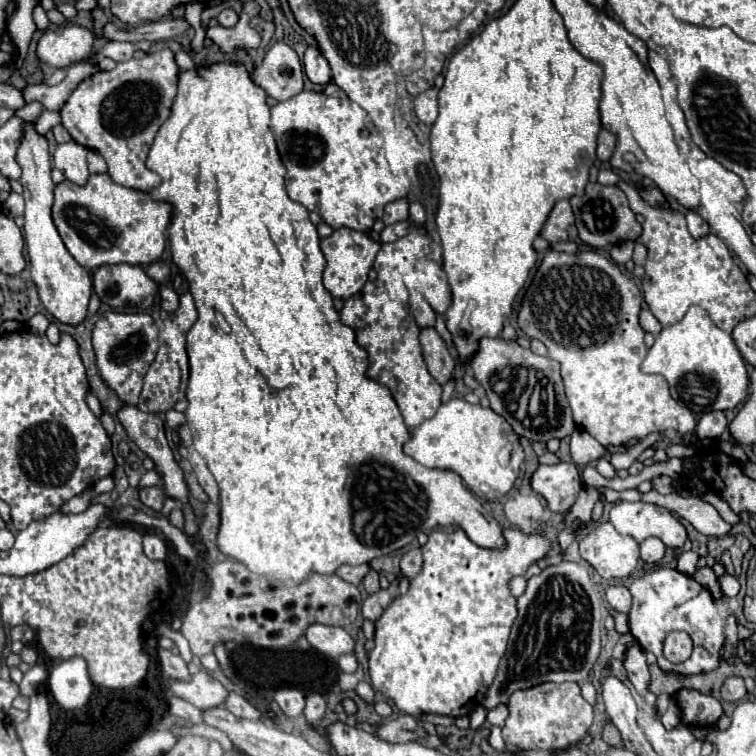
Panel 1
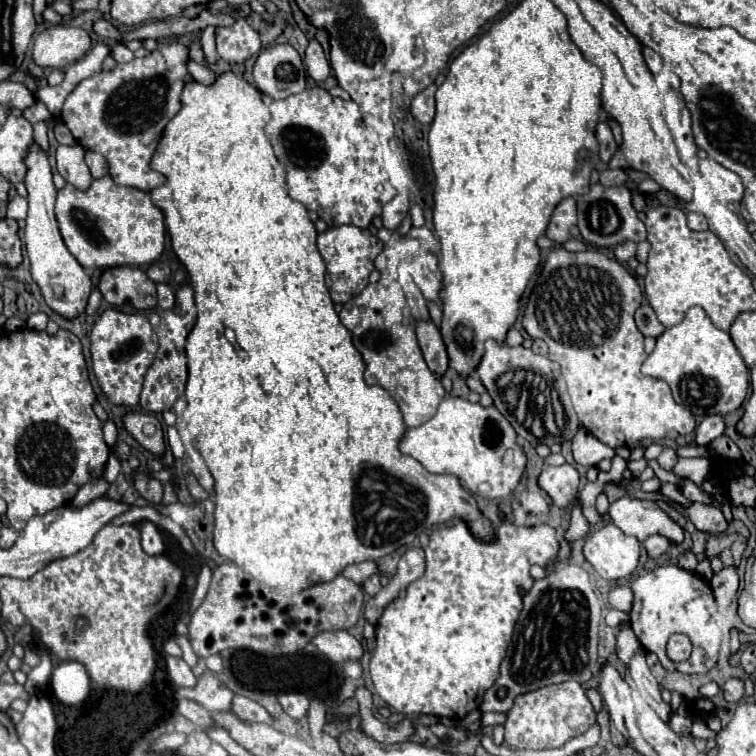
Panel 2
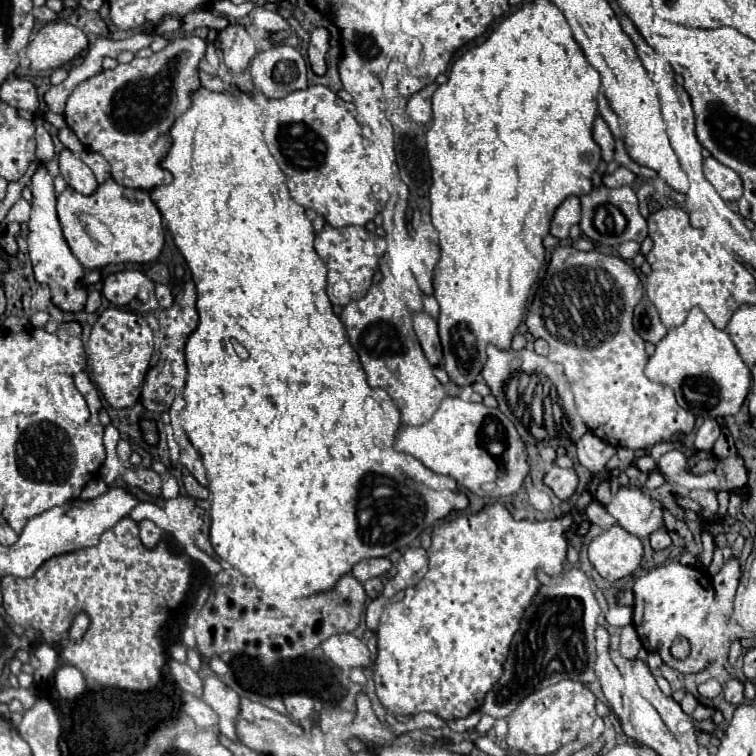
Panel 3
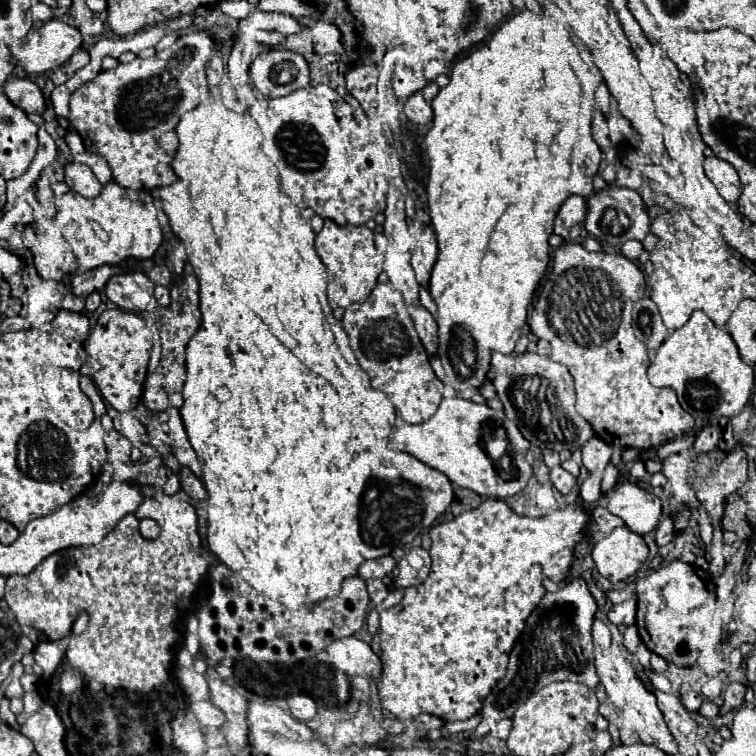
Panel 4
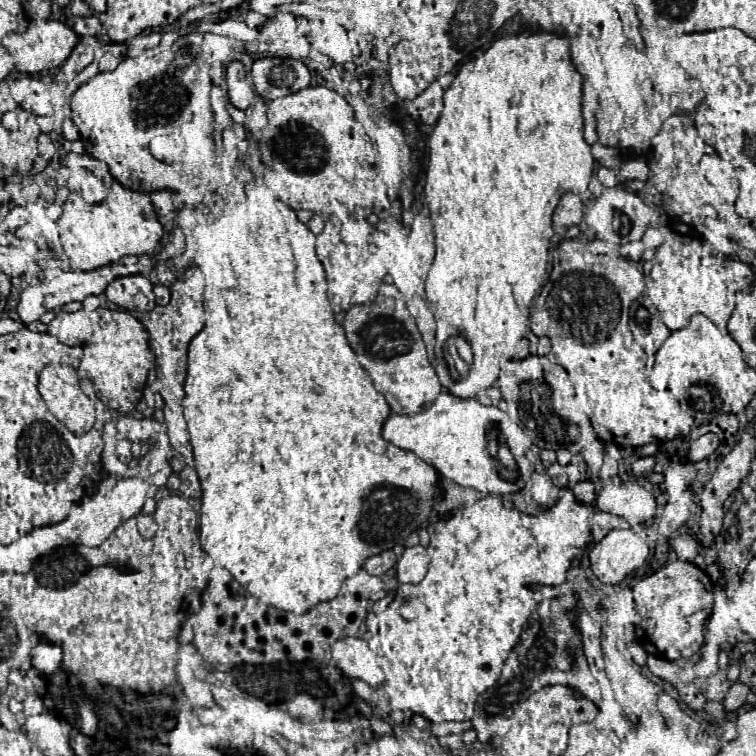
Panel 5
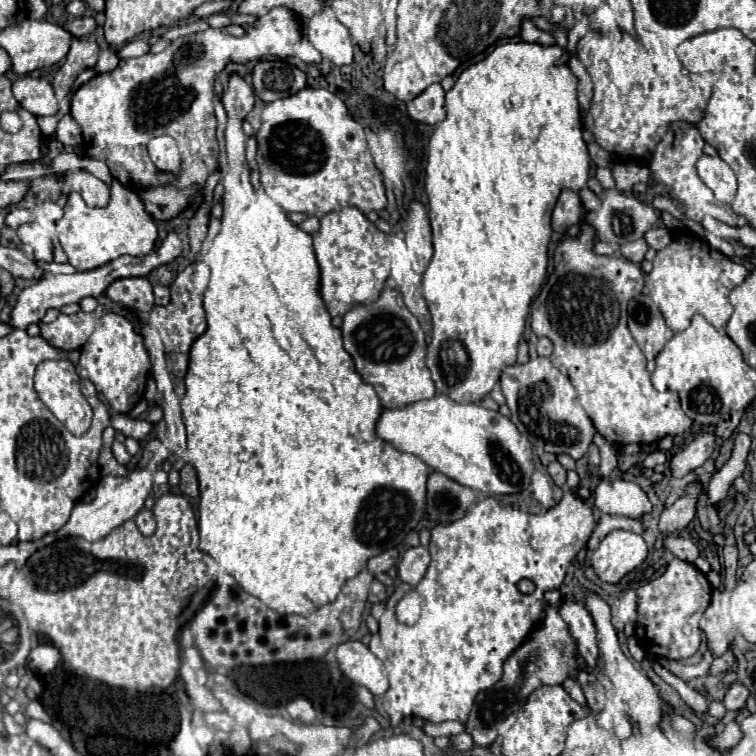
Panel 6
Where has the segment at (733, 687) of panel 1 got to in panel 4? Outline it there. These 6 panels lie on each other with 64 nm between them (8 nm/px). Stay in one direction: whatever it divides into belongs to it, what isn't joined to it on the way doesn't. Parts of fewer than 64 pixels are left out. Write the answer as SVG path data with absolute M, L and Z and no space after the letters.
M730 682L730 686L724 692L724 706L726 708L738 708L744 702L746 684L742 682Z

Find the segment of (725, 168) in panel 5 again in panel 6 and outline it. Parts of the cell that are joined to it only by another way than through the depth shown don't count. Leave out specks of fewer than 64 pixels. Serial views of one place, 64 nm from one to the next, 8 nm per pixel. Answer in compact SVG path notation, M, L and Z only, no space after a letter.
M702 156L696 162L700 180L714 192L718 204L730 204L736 196L736 176L720 156Z

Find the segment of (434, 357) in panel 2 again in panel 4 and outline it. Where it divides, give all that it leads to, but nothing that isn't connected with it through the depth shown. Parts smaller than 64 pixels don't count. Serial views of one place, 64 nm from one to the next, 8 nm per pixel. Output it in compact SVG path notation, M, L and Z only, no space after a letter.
M410 304L408 312L414 320L414 328L416 328L426 352L430 356L434 356L438 352L438 324L436 324L434 316L420 304Z

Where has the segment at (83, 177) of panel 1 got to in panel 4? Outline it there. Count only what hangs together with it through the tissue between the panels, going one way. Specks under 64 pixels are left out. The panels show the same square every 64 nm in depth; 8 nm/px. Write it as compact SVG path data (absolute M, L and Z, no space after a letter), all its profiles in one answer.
M68 162L64 166L64 182L70 186L70 190L82 194L84 198L94 198L102 190L102 184L96 180L92 170L76 162Z

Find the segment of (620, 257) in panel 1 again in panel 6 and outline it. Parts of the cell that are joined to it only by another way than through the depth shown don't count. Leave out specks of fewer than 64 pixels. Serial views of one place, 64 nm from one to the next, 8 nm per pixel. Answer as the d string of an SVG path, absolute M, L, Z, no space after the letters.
M640 238L640 240L634 240L634 242L624 244L624 246L620 248L620 252L622 252L624 258L628 258L628 260L640 264L640 262L644 260L644 254L648 252L648 244L646 244L644 238Z

